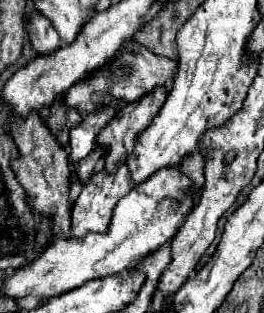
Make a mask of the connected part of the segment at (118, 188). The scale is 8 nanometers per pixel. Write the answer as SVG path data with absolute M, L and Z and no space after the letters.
M122 164L122 168L118 168L118 172L106 172L106 170L98 170L96 174L90 176L90 180L82 186L82 192L80 196L76 198L74 206L72 206L72 236L74 238L82 238L86 236L88 232L106 232L108 224L110 224L110 218L112 218L112 210L114 206L118 204L118 200L122 196L126 196L128 192L132 190L132 184L130 184L130 172L128 168Z

